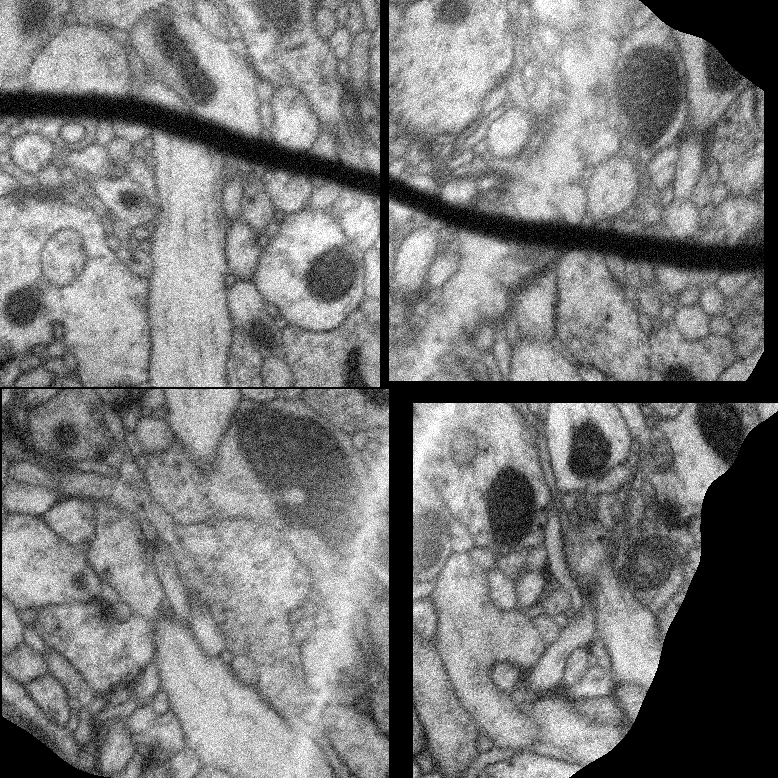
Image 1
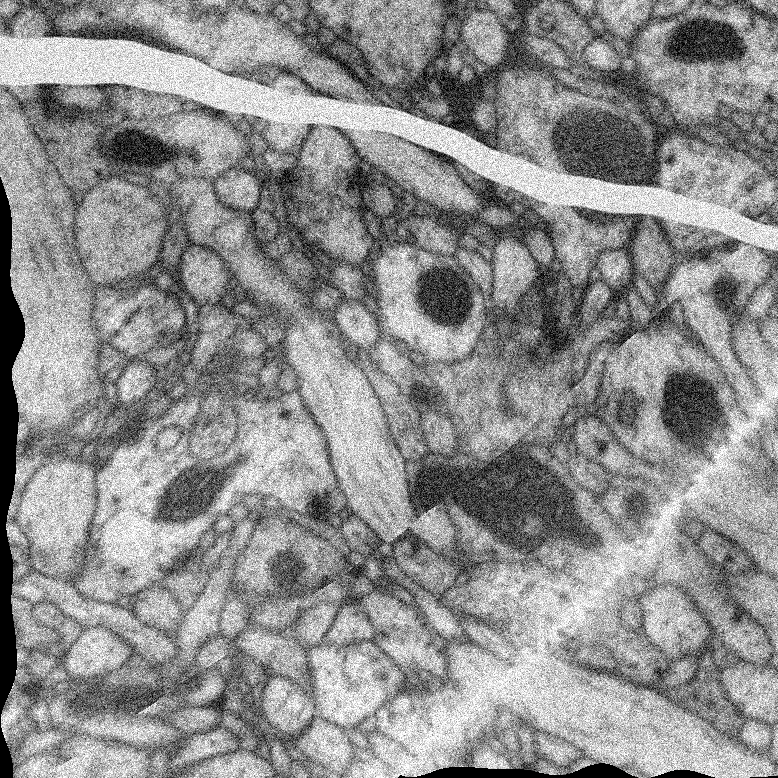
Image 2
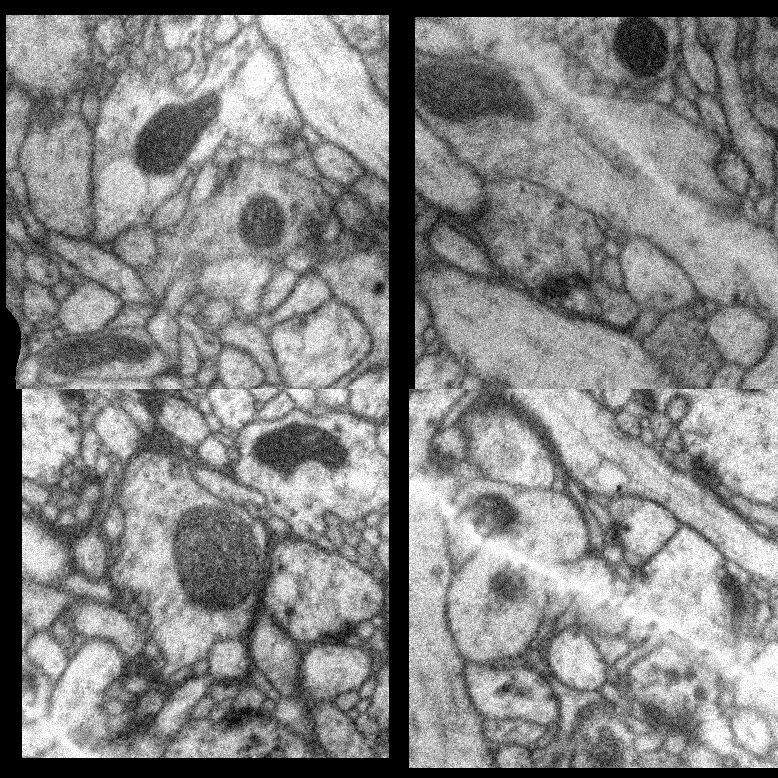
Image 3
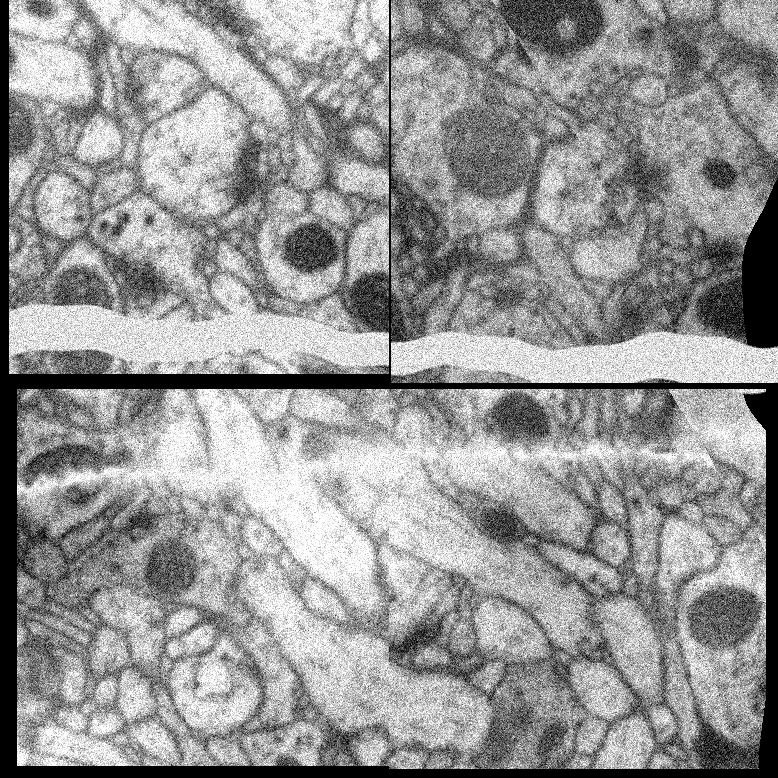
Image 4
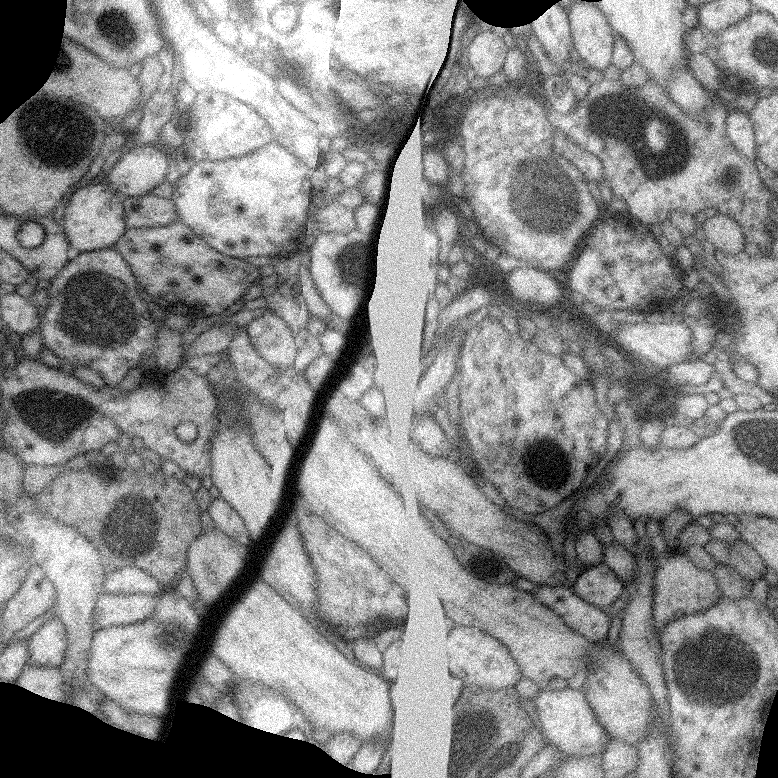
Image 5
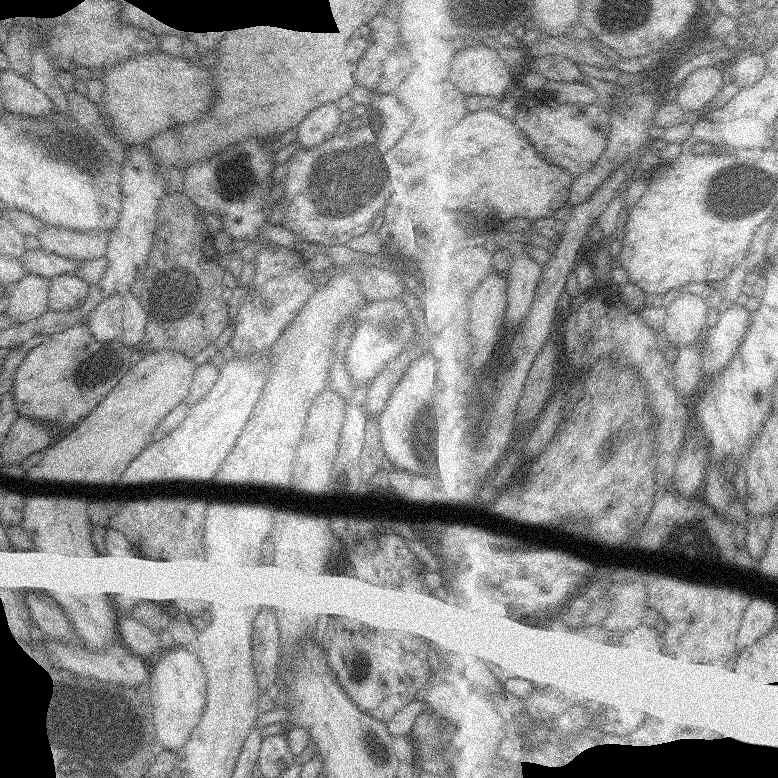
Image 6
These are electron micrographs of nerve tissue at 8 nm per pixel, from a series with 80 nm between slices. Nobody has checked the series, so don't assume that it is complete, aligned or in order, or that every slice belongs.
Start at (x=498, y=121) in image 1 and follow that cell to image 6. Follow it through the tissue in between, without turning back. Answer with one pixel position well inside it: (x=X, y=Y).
(x=685, y=318)

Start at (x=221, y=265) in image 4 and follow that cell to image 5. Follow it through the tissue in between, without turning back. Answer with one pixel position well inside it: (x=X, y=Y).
(x=281, y=306)

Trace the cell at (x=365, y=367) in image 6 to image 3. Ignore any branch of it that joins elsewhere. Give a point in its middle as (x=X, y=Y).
(x=751, y=731)

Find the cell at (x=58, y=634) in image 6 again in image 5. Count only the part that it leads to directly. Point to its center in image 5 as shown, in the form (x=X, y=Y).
(x=342, y=750)

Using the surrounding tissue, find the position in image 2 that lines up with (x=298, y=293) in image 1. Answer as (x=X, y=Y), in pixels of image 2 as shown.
(x=421, y=327)

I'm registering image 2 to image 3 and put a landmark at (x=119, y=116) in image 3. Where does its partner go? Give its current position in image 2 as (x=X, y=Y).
(x=130, y=476)

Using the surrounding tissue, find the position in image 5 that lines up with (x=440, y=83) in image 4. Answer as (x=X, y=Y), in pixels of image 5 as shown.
(x=515, y=122)

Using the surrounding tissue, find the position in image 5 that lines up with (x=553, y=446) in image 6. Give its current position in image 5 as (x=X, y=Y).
(x=475, y=167)

